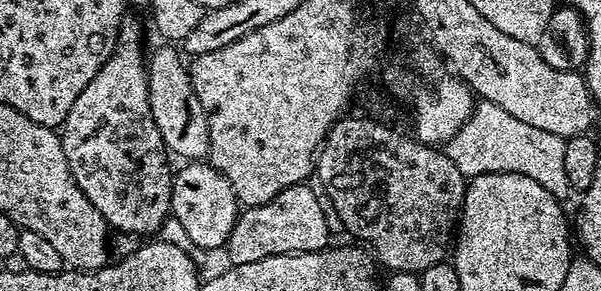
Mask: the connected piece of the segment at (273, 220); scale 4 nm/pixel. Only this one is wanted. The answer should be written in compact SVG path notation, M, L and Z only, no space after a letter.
M306 183L293 185L268 199L268 203L243 208L224 246L224 253L230 256L229 264L256 263L256 259L264 259L268 255L315 253L327 248L331 244L330 225L326 222L328 209L323 198L308 186Z

